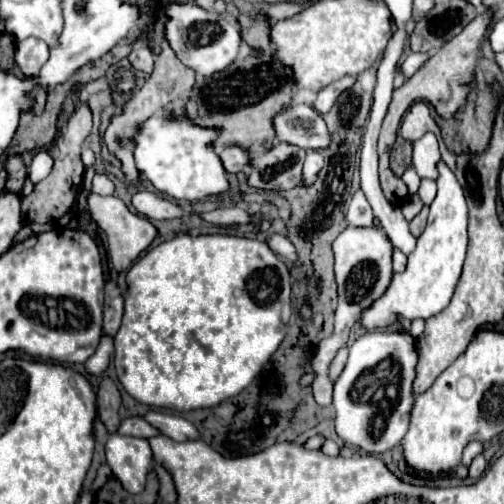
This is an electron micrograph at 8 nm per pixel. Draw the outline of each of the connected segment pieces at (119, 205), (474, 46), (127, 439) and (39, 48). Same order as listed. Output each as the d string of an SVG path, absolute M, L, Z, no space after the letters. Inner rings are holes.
M89 192L87 194L87 210L89 210L91 218L99 224L99 228L107 234L109 259L117 272L127 270L137 260L137 256L143 250L147 250L147 246L157 236L157 228L149 220L139 218L137 214L129 212L129 208L123 204L123 200L119 200L115 196L99 196L99 194Z
M491 10L479 14L475 20L469 22L469 26L463 28L463 32L459 36L455 36L451 42L447 42L435 56L431 56L409 80L403 82L401 88L397 88L393 92L393 100L391 100L391 106L387 110L387 116L383 120L383 128L381 128L381 134L379 134L379 142L377 142L377 154L379 154L379 182L381 182L381 190L385 194L385 198L393 204L393 206L401 206L407 198L409 198L409 192L407 192L407 186L401 178L397 178L391 168L389 168L389 152L391 152L391 146L395 144L395 138L397 138L397 130L399 130L399 124L401 124L401 118L403 114L411 108L413 102L421 102L421 100L427 100L429 104L435 106L437 114L443 116L443 118L451 118L463 104L465 104L465 98L467 98L467 92L471 90L471 82L475 80L475 64L479 60L479 54L481 54L481 42L489 30L489 24L491 24Z
M111 434L105 444L105 458L127 492L139 494L145 488L145 478L153 464L151 446L145 438Z
M25 38L17 42L15 62L25 76L35 76L39 68L49 60L49 46L39 38Z

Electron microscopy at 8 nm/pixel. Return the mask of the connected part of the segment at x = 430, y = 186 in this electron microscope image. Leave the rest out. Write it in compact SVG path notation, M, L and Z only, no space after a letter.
M423 178L423 180L421 180L421 186L419 186L419 190L417 190L417 196L419 196L427 206L429 206L429 204L431 204L431 200L435 198L435 192L437 192L435 182L433 182L433 180Z

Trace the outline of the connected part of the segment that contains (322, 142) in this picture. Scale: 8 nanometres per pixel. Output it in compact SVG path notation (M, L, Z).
M289 104L273 120L275 138L305 150L327 148L331 142L325 120L307 104Z

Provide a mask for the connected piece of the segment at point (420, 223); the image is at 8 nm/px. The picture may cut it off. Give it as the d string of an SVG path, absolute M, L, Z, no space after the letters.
M425 206L411 222L409 222L409 228L411 228L411 234L417 238L421 232L423 232L423 228L425 228L425 222L427 222L427 214L429 214L429 208Z

